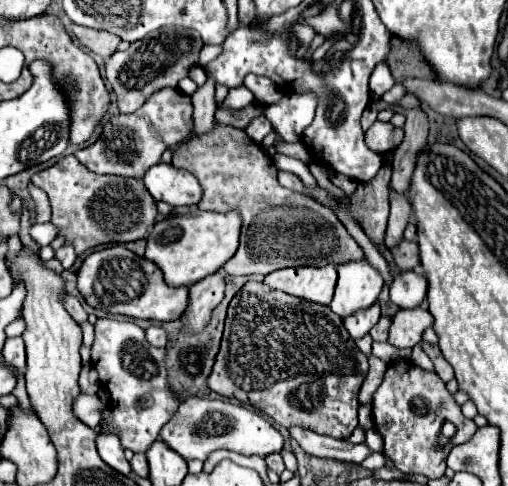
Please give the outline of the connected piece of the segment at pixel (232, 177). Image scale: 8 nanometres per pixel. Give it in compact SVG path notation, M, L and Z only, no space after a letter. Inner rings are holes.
M215 124L213 132L203 136L193 134L189 140L181 142L181 146L173 150L173 156L177 156L177 168L194 174L204 190L197 204L199 209L223 214L237 210L243 218L241 244L235 256L223 266L225 274L265 276L289 266L337 266L363 258L363 250L333 210L277 182L273 158L261 144L249 140L245 130Z

